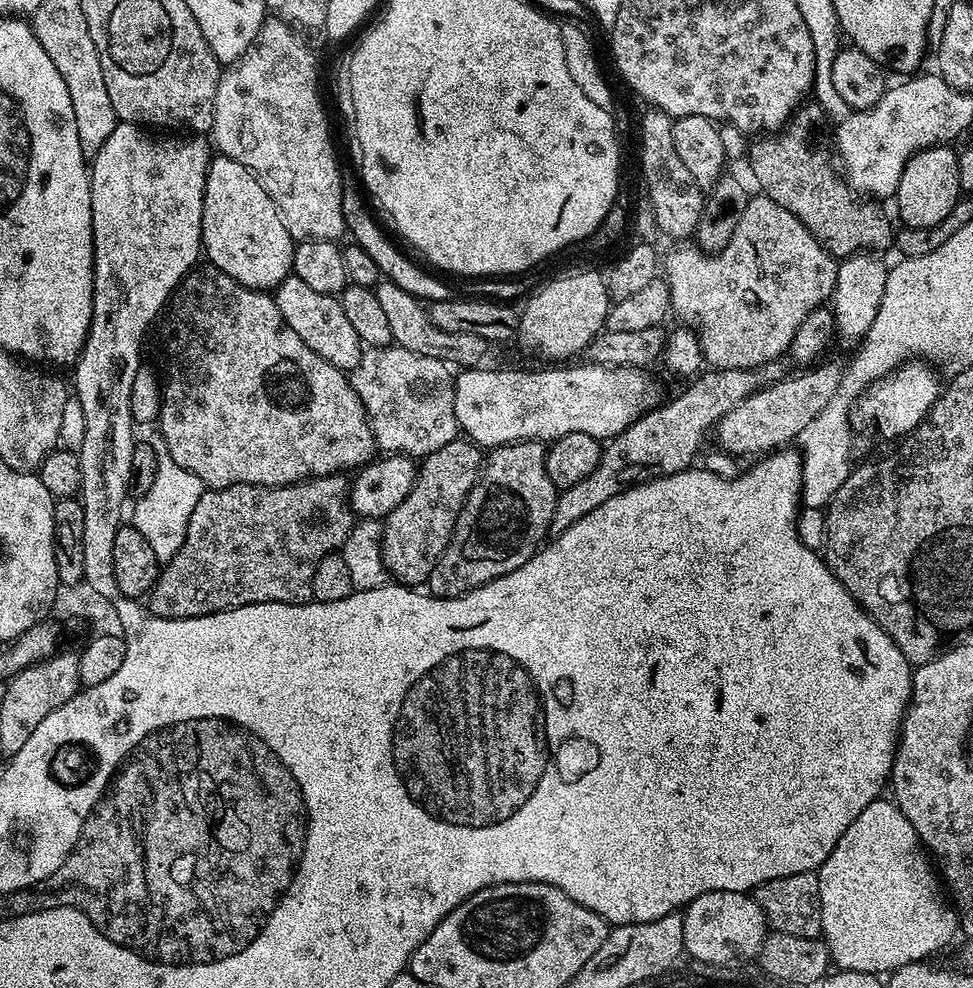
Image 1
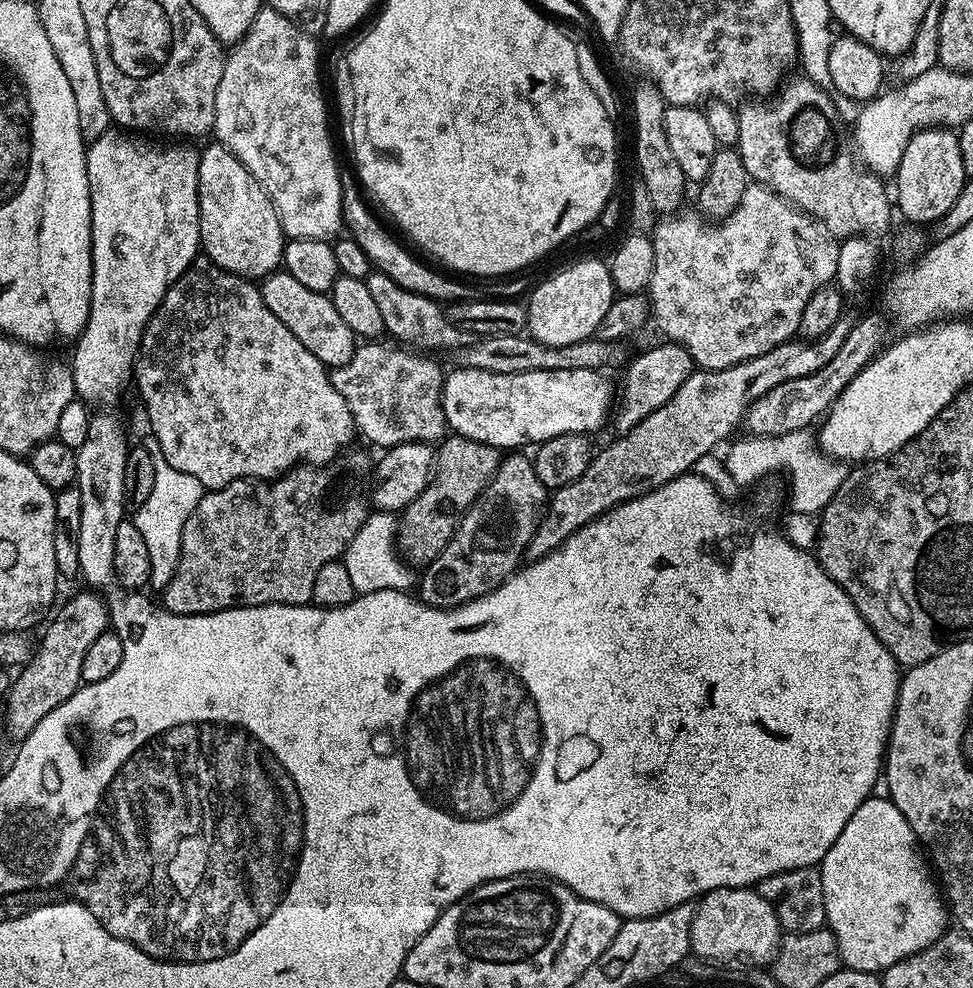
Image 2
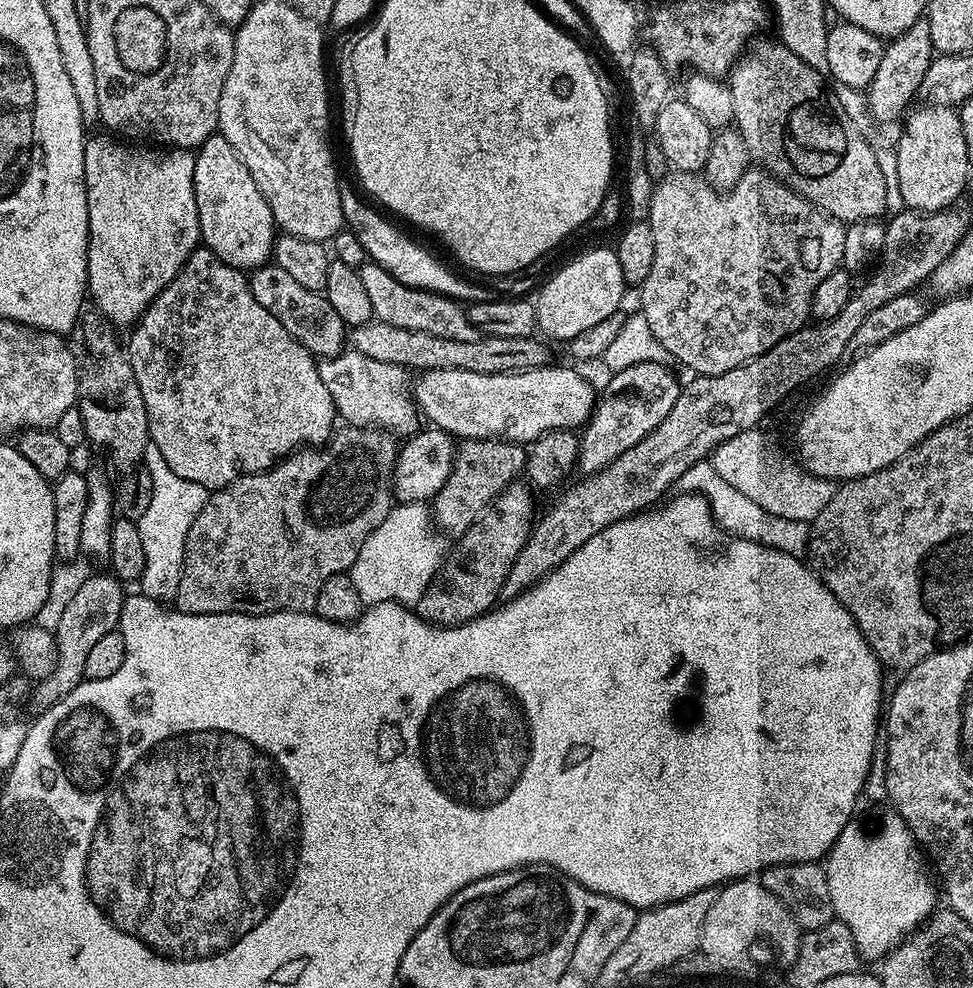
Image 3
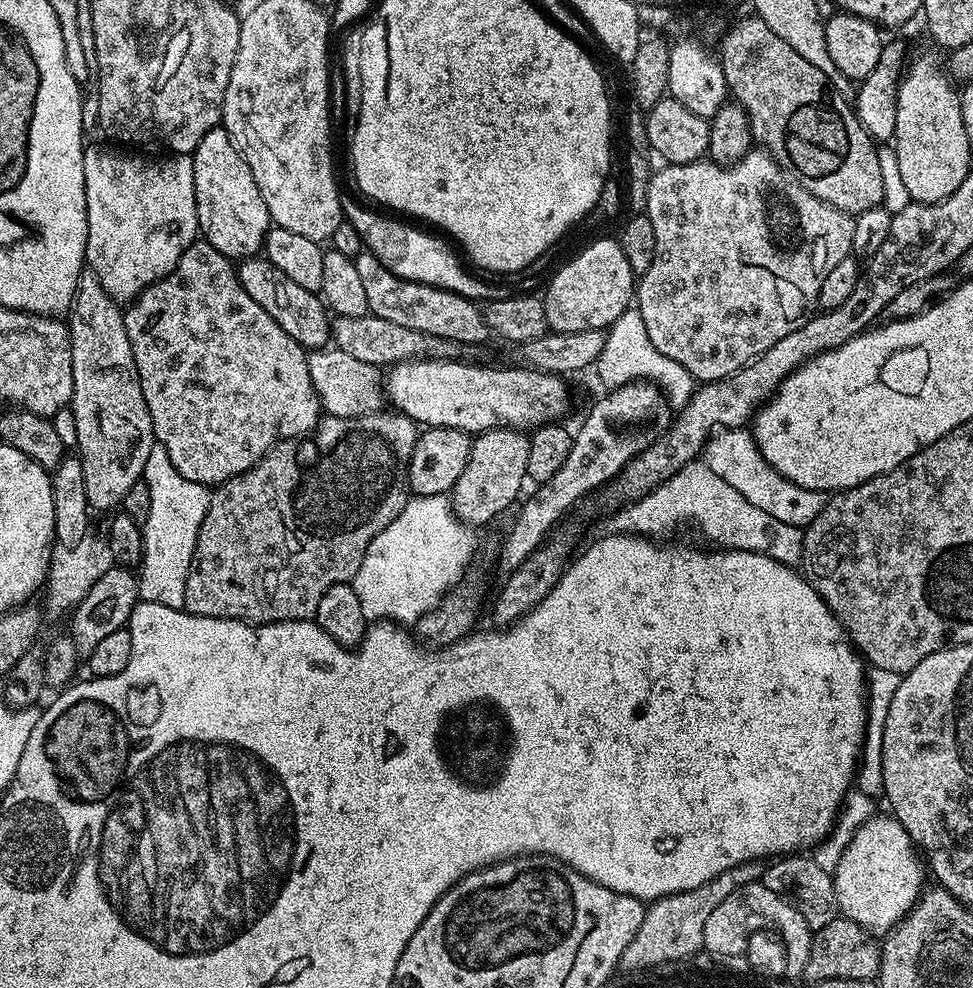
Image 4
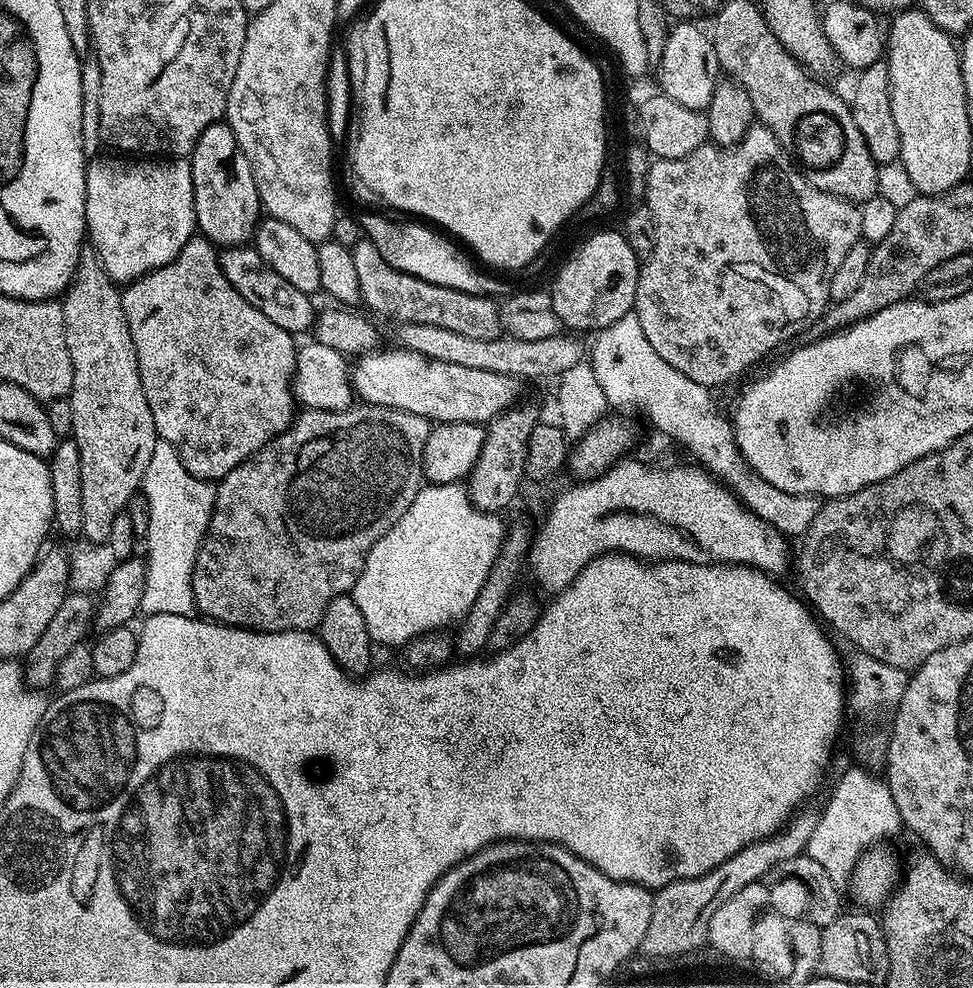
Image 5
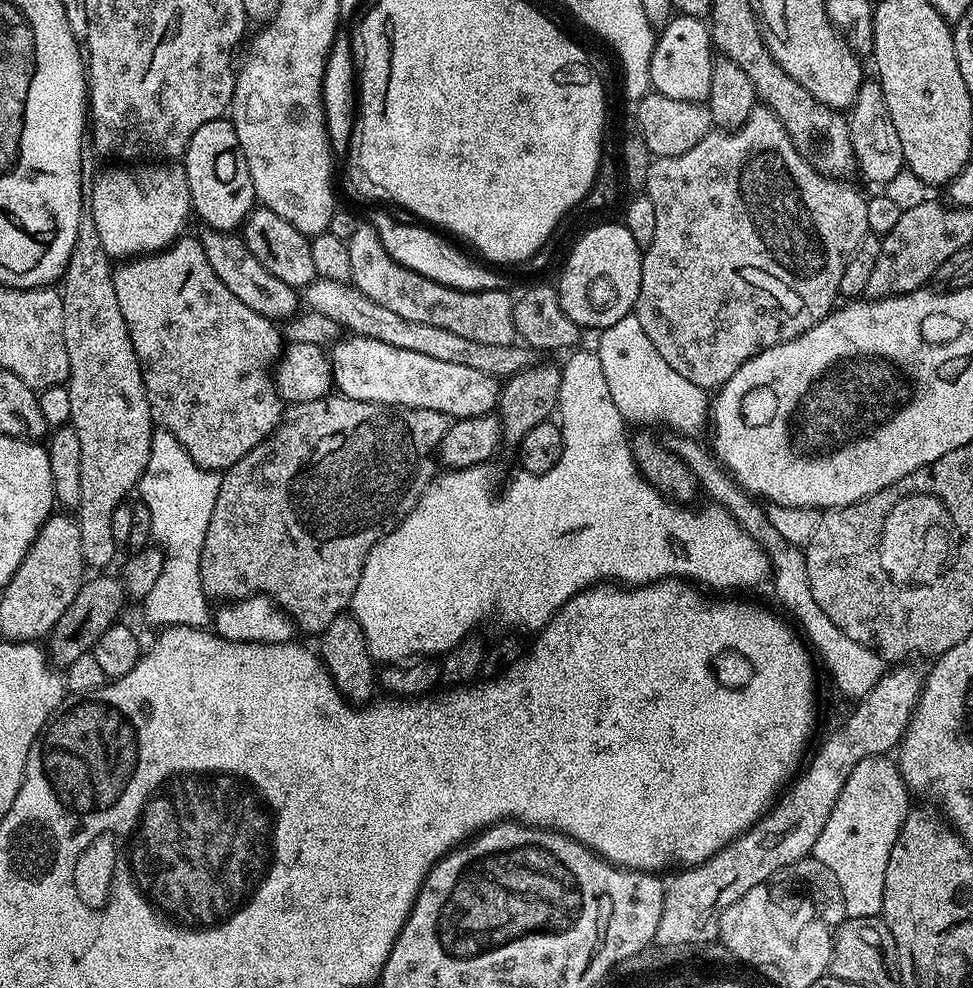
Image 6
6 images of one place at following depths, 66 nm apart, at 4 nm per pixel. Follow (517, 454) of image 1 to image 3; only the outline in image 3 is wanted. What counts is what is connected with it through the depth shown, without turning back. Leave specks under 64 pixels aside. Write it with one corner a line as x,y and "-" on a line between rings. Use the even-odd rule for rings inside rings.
509,484
459,537
457,544
460,545
447,553
440,571
424,591
424,597
414,605
417,616
429,624
449,628
469,624
483,612
492,611
501,599
500,591
506,582
506,574
510,574
510,566
514,566
514,558
518,558
518,550
522,550
527,542
538,516
536,504
532,501
533,493
521,484

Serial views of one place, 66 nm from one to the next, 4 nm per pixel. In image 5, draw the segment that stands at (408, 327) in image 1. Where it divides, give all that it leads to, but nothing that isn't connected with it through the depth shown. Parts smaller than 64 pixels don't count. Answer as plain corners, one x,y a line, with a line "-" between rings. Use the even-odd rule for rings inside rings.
360,239
351,249
361,301
365,305
368,303
378,315
389,316
392,322
402,324
440,326
442,330
454,330
454,334
462,334
466,338
494,338
501,335
500,305
495,299
447,289
446,286
392,269
368,239

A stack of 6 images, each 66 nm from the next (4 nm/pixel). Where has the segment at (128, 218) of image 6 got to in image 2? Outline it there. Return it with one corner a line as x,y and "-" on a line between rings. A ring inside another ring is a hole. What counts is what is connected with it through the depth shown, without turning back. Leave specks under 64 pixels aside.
109,130
91,141
84,154
92,211
92,297
88,324
75,341
70,367
77,397
93,409
115,406
120,391
133,379
145,326
164,301
170,286
174,286
176,279
201,251
198,214
200,152
192,149
188,142
164,145
151,144
148,140
151,139
124,130

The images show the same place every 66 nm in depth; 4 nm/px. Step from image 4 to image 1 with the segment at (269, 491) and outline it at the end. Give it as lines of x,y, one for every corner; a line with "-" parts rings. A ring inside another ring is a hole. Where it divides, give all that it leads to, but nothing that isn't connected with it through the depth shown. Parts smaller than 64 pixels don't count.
343,475
313,476
310,480
300,480
297,484
287,484
281,488
263,488
260,484
231,484
225,488
208,488
198,498
198,506
194,506
194,514
190,514
190,522
186,530
184,545
161,567
160,576
151,592
146,597
146,607
153,616
161,616
167,620
181,620
195,616
209,616
215,612
225,612
241,608
247,604
262,602
282,602
283,604
307,604
312,600
312,579
314,566
326,558
326,554
343,549
346,538
352,532
354,513
348,503
349,481

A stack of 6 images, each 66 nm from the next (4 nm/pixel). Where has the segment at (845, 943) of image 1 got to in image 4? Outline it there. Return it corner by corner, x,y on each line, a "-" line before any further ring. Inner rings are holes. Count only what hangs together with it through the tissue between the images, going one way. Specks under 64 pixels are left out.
891,814
869,817
853,833
832,877
839,915
858,922
858,926
873,934
891,932
924,891
924,872
926,876
921,853
896,817

